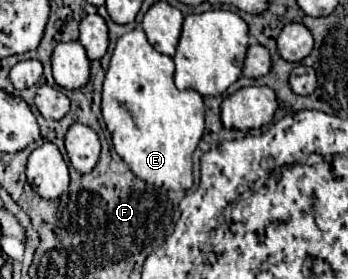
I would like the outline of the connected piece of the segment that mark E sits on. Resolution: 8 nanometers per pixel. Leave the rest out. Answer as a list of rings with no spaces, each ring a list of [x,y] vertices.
[[[135,26],[117,40],[109,70],[103,80],[103,118],[113,138],[115,152],[129,164],[137,178],[167,190],[189,190],[193,186],[191,156],[203,136],[205,104],[201,96],[187,96],[173,84],[173,58],[159,54],[147,40],[141,26]]]

